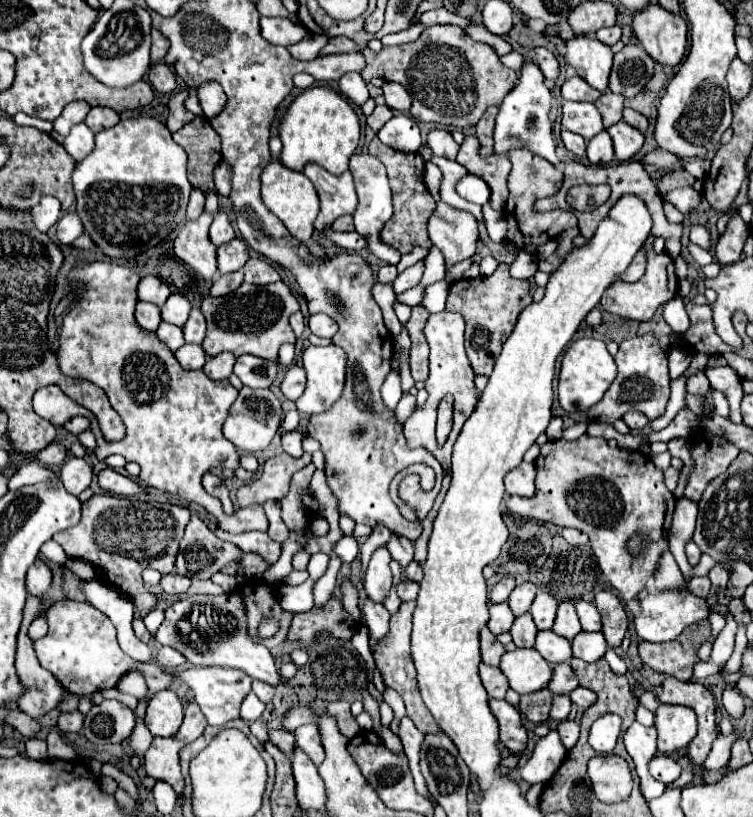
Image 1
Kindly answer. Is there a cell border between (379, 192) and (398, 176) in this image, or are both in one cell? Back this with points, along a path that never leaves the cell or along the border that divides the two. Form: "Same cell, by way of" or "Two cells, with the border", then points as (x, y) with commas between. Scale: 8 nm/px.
Two cells, with the border (367, 151), (371, 156), (379, 158), (385, 165), (392, 192), (392, 216), (391, 219), (388, 219), (388, 222), (385, 222), (380, 232)

